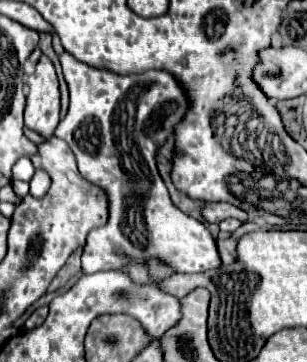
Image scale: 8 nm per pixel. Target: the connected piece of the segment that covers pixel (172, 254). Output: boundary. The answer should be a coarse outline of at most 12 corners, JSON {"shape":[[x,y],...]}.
{"shape":[[67,52],[53,134],[103,188],[83,274],[143,258],[221,268],[203,222],[173,206],[157,148],[187,112],[169,72],[119,76]]}

